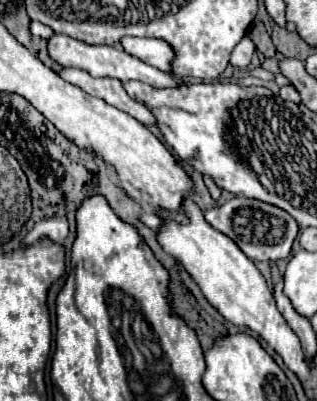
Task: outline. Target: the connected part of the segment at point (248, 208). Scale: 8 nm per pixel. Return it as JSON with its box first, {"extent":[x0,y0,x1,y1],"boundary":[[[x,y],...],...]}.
{"extent":[205,196,299,262],"boundary":[[[235,196],[223,206],[207,210],[205,220],[213,228],[229,236],[245,252],[245,256],[249,256],[251,260],[261,260],[261,262],[277,262],[287,258],[299,230],[297,222],[285,210],[261,200],[245,198],[245,196]]]}

